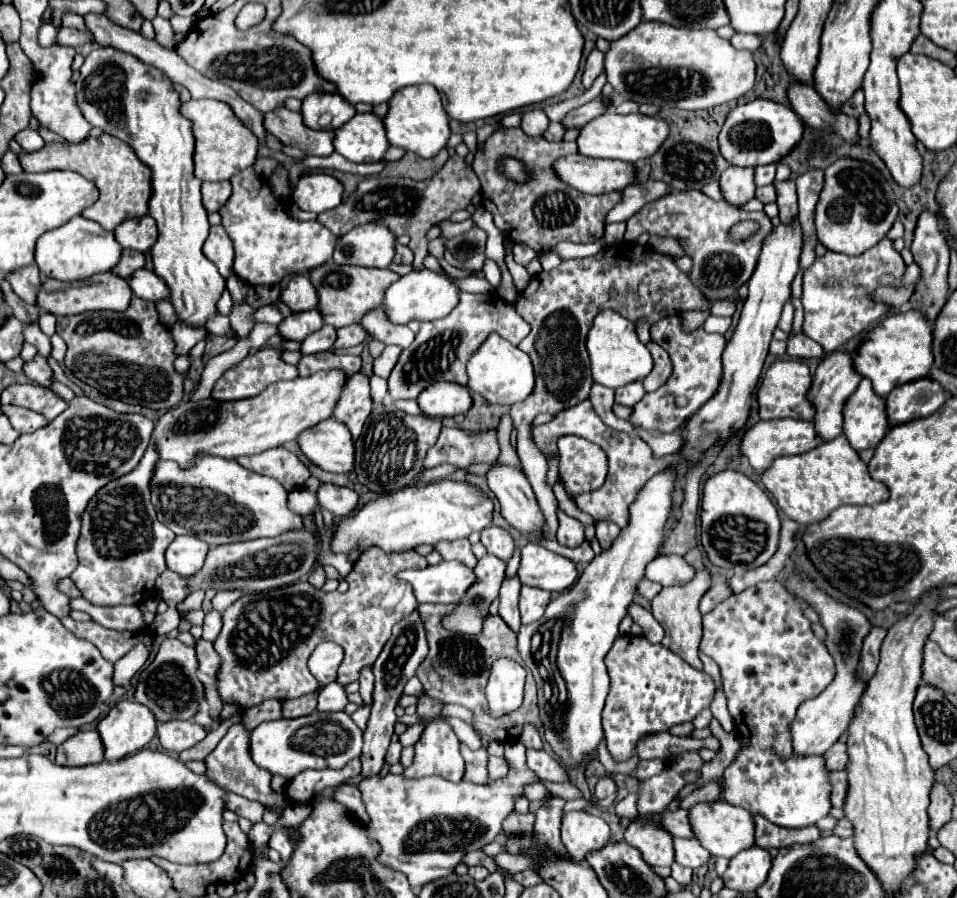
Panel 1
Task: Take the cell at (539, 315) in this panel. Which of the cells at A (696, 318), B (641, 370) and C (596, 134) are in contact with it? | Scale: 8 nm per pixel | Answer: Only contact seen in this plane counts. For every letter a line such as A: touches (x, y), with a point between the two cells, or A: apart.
A: touches (691, 310)
B: touches (590, 329)
C: apart

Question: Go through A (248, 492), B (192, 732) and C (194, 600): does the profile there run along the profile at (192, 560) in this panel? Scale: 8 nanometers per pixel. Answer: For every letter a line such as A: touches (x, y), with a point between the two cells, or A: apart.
A: touches (195, 537)
B: apart
C: apart

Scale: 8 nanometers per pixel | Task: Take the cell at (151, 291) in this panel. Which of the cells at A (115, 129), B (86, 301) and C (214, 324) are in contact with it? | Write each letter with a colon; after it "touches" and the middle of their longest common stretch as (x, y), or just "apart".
A: touches (163, 281)
B: touches (130, 287)
C: apart

